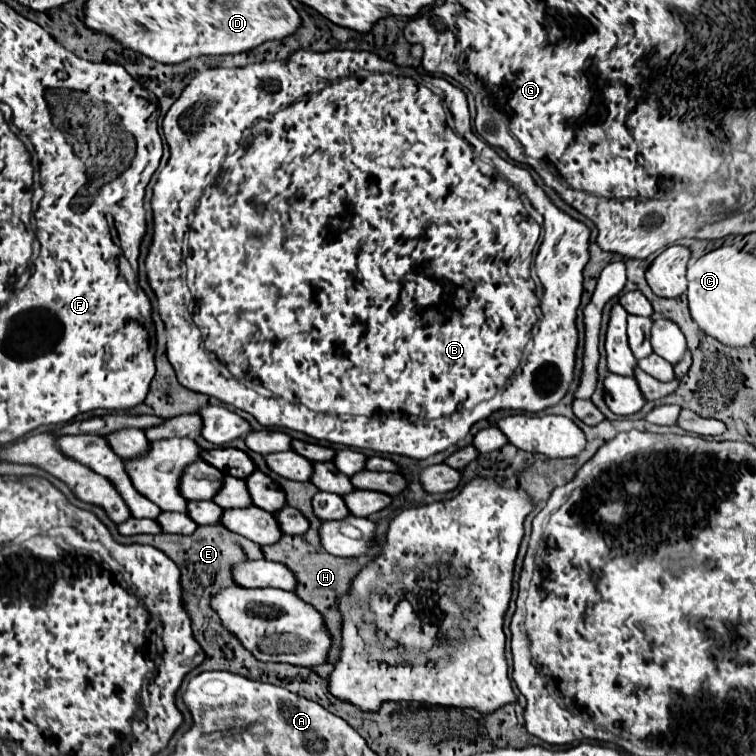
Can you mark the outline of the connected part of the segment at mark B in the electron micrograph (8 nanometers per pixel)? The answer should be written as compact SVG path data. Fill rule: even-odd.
M333 49L333 51L325 51L325 53L315 53L315 51L297 51L297 53L295 53L295 55L291 55L291 57L289 57L289 59L287 59L287 61L271 61L271 63L267 63L267 61L263 61L263 63L253 63L253 65L247 65L247 67L233 67L233 69L227 69L227 67L211 67L211 69L203 69L203 71L199 71L199 72L198 72L198 73L196 73L196 74L195 74L195 75L194 75L194 76L193 76L193 78L192 78L192 79L191 79L191 80L190 80L190 82L189 82L189 85L187 85L187 87L185 87L185 89L183 89L183 93L181 93L181 95L179 95L179 99L177 99L177 100L176 100L176 101L175 101L175 103L173 103L173 105L171 105L171 109L169 109L169 111L167 111L167 115L165 115L165 119L163 119L163 131L165 131L165 139L167 139L167 143L169 143L169 149L171 149L171 157L169 157L169 163L167 163L167 167L165 167L165 169L163 169L163 171L161 171L161 173L159 173L159 181L157 181L157 185L155 185L155 187L153 187L153 197L152 197L152 199L151 199L151 208L152 208L152 211L153 211L153 219L154 219L154 235L153 235L153 240L152 240L152 244L151 244L151 246L150 246L150 249L149 249L149 253L148 253L148 255L147 255L147 258L146 258L146 260L145 260L145 267L146 267L146 274L147 274L147 278L148 278L148 283L149 283L149 285L151 285L151 289L152 289L152 291L155 291L155 295L157 295L157 301L159 301L159 313L161 313L161 319L163 319L163 323L165 323L165 327L167 327L167 357L169 357L169 361L171 361L171 363L173 363L173 369L175 369L175 373L177 373L177 379L179 379L179 383L181 383L181 385L183 385L183 387L189 387L189 389L191 389L191 391L197 391L197 393L205 393L205 395L209 395L209 397L215 397L215 399L219 399L219 401L223 401L223 403L227 403L227 405L233 405L233 407L237 407L237 409L243 409L243 411L247 411L247 413L251 413L251 415L253 415L253 417L255 417L255 419L257 419L257 421L259 421L259 423L261 423L261 425L265 425L265 427L285 427L285 429L293 429L293 431L301 431L301 433L305 433L305 435L309 435L309 437L313 437L313 439L316 439L316 440L317 440L317 441L320 441L320 440L325 440L325 441L328 441L328 442L330 442L330 443L331 443L331 444L341 444L341 445L347 445L347 447L357 447L357 449L371 449L371 451L377 451L377 453L397 453L397 455L405 455L405 457L413 457L413 459L427 459L427 457L431 457L431 455L435 455L435 453L439 453L439 451L445 451L445 449L447 449L447 447L451 447L451 445L455 445L455 443L457 443L457 441L461 441L461 439L465 439L465 437L467 437L467 433L469 433L469 429L471 429L471 425L473 425L473 423L477 423L477 421L479 421L479 419L483 419L483 417L487 417L487 409L485 409L485 407L477 407L477 405L479 405L479 403L483 403L483 401L489 401L489 399L493 399L493 397L495 397L495 395L497 395L497 393L499 393L499 391L501 391L501 389L505 389L505 391L501 391L501 395L499 395L499 407L491 407L491 413L493 413L493 411L499 411L499 409L513 409L513 411L525 411L525 413L539 413L539 411L543 411L543 409L549 409L549 407L551 407L551 405L557 405L557 403L559 403L559 401L561 401L561 399L563 399L563 397L565 397L565 395L567 395L567 391L569 391L569 387L571 387L571 383L573 383L573 377L575 377L575 353L577 353L577 337L579 337L579 335L577 335L577 325L575 325L575 319L577 319L577 307L579 307L579 303L581 303L581 293L583 293L583 267L585 267L585 265L587 265L587 261L589 261L589 237L591 237L591 229L589 229L589 227L587 227L587 225L585 225L585 223L581 223L581 221L577 221L577 219L573 219L573 217L571 217L571 215L569 215L569 213L565 213L565 211L561 211L561 209L559 209L559 207L557 207L557 205L555 205L555 203L553 203L553 201L551 201L551 199L549 199L549 197L547 197L547 193L545 193L545 191L543 191L543 189L541 189L541 187L539 187L539 185L537 185L537 183L535 183L535 179L533 179L533 177L531 177L531 173L529 173L529 171L527 171L527 169L523 169L523 167L519 167L519 165L515 165L515 163L509 163L509 161L503 161L503 159L501 159L501 157L499 157L499 155L497 155L497 153L495 153L495 151L493 151L493 149L491 149L491 147L489 147L489 145L487 145L487 143L485 143L485 141L481 141L481 139L479 139L479 137L475 137L475 135L473 135L473 131L471 131L471 123L470 123L470 120L471 120L471 118L470 118L470 112L469 112L469 107L468 107L468 103L467 103L467 99L466 99L466 95L465 95L465 94L464 94L464 92L463 92L463 91L462 91L462 90L461 90L461 89L460 89L460 88L458 88L458 87L456 87L456 86L455 86L455 85L452 85L452 84L451 84L451 83L449 83L449 81L446 81L446 80L445 80L445 79L441 79L441 77L429 77L429 75L423 75L423 77L421 77L421 79L423 79L423 81L429 81L429 83L431 83L431 85L435 85L435 87L439 87L439 89L441 89L441 91L443 91L443 99L445 99L445 103L447 103L447 105L449 105L449 111L451 111L451 113L453 113L453 119L455 119L455 131L453 131L453 129L451 129L451 127L449 127L449 125L447 125L447 121L445 121L445 109L443 109L443 99L441 99L441 97L439 97L439 95L437 95L437 93L433 93L433 91L431 91L431 89L429 89L429 87L425 87L425 85L423 85L423 83L419 83L419 81L415 81L415 79L411 79L411 77L409 77L409 75L407 75L407 73L405 73L405 69L399 69L399 67L397 67L397 65L395 65L395 63L393 63L393 61L387 61L387 59L381 59L381 57L379 57L379 55L373 55L373 53L371 53L371 51L349 51L349 49L343 49L343 51L341 51L341 49ZM275 105L281 105L281 107L283 107L283 109L279 109L279 111L277 111L277 109L275 109ZM517 191L521 191L521 193L523 193L523 195L525 195L525 197L527 197L527 199L529 199L529 201L531 201L531 203L533 203L533 207L537 207L537 209L539 209L539 211L543 211L543 217L545 217L545 225L543 225L543 233L545 233L545 235L543 235L543 243L541 243L541 247L539 247L539 253L537 253L537 259L535 259L535 260L534 260L534 265L535 265L535 266L534 266L534 267L535 267L535 271L537 271L537 277L539 277L539 281L540 281L540 282L541 282L541 286L540 286L540 288L536 288L536 295L537 295L537 297L538 297L538 299L539 299L539 300L540 300L540 303L539 303L539 301L537 301L537 297L535 297L535 283L533 283L533 279L531 279L531 275L529 275L529 267L531 267L531 261L533 261L533 249L535 249L535 245L537 245L537 239L539 239L539 233L541 233L541 225L539 225L539 223L535 223L535 221L533 221L533 219L531 219L531 217L529 217L529 215L527 215L527 211L525 211L525 203L523 203L523 201L521 201L521 199L520 199L520 195L519 195L519 193L517 193ZM191 213L195 213L195 219L193 219L193 221L189 221L189 215L191 215ZM181 263L185 263L185 267L187 267L187 275L185 275L185 283L183 283L183 271L181 271ZM166 265L167 265L167 266L168 266L168 267L169 267L169 269L171 269L171 270L173 270L173 271L172 271L172 272L173 272L173 274L175 274L175 275L171 275L171 273L167 273L167 271L166 271ZM537 303L539 303L539 307L540 307L540 308L541 308L541 311L543 311L543 317L541 317L541 323L539 323L539 329L537 329L537 330L535 330L535 331L534 331L534 332L535 332L535 333L533 333L533 334L534 334L534 335L533 335L533 338L532 338L532 340L531 340L531 342L530 342L530 343L529 343L529 339L531 339L531 329L533 329L533 325L535 325L535 321L537 321L537 315L535 315L535 307L537 307Z

